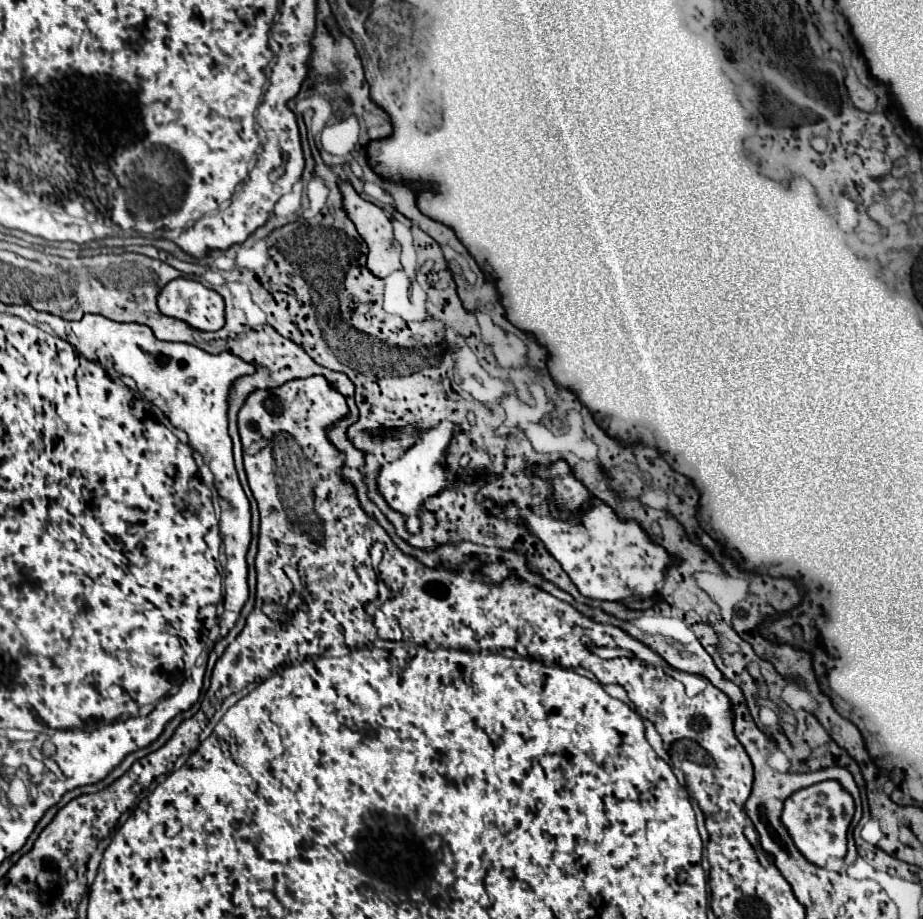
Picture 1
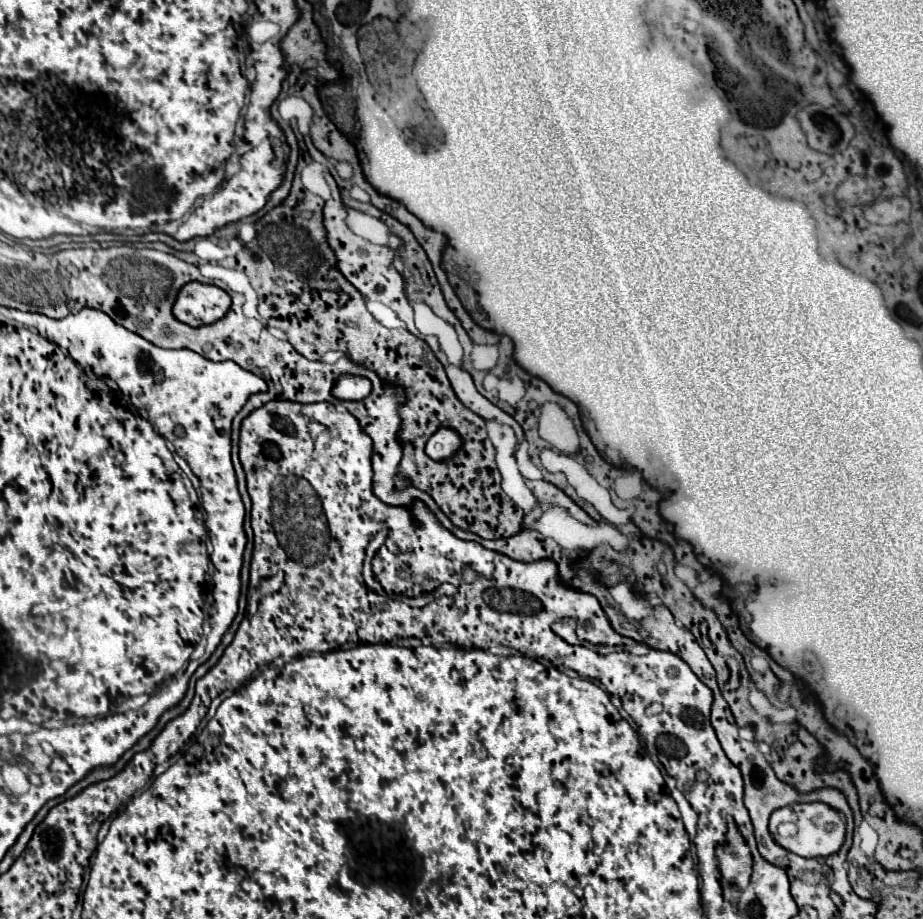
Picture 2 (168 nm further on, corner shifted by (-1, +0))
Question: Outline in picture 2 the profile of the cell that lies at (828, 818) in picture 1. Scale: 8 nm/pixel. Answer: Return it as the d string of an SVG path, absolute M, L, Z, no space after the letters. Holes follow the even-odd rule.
M822 801L792 803L792 805L786 805L778 811L774 811L770 817L770 833L776 839L776 843L800 857L830 857L830 855L838 853L840 847L844 845L844 831L846 831L846 823L842 821L842 815L834 807L830 807ZM782 823L794 823L798 827L798 833L794 837L778 835L778 825L782 825Z

